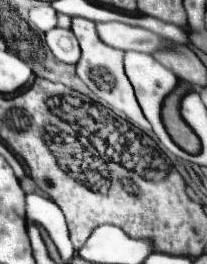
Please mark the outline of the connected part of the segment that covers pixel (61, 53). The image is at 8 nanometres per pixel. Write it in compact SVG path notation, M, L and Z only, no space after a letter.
M53 28L45 34L45 40L57 60L61 60L65 64L77 64L81 50L79 50L79 42L71 30Z

